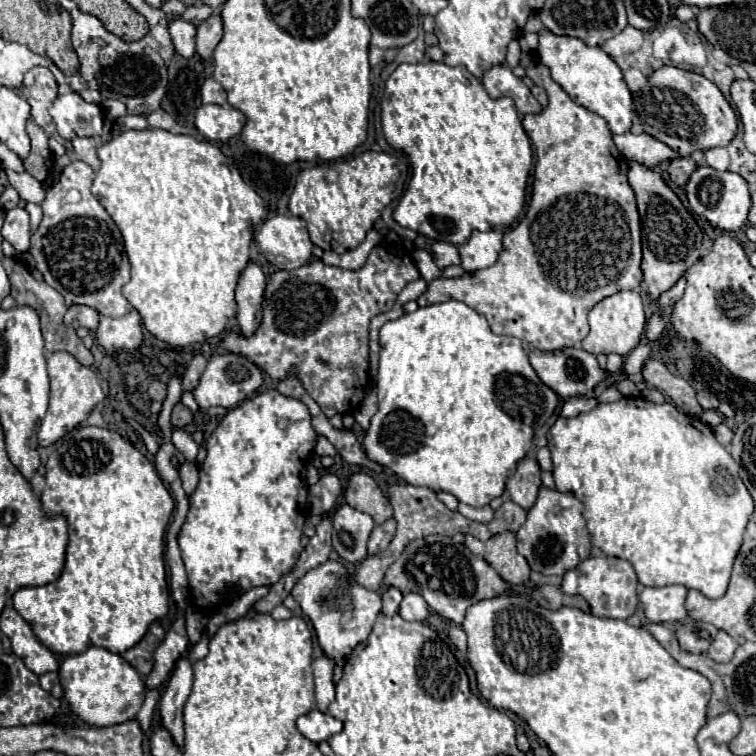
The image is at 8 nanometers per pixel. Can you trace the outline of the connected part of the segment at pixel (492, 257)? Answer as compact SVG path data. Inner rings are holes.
M474 231L472 237L464 245L458 247L458 253L462 259L460 265L468 273L486 269L496 263L500 249L502 249L502 233L500 231L488 231L488 233Z

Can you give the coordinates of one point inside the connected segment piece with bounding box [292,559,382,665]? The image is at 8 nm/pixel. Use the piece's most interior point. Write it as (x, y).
(343, 613)

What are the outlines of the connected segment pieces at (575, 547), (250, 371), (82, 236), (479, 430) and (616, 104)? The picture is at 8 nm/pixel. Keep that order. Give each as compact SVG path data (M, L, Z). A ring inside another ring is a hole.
M540 487L536 503L528 509L526 523L518 529L518 553L526 557L532 571L542 575L564 575L590 557L590 535L582 517L584 505L572 493Z
M224 353L224 355L212 355L208 359L206 369L198 381L198 387L192 389L192 395L202 409L214 405L232 409L236 403L252 397L260 385L262 385L262 371L250 359L236 353Z
M72 161L62 169L42 203L44 219L32 235L30 253L44 281L62 293L66 305L88 305L100 315L122 317L130 311L122 295L122 287L130 281L130 263L116 223L90 193L92 181L94 171L82 161Z
M454 299L446 303L438 303L438 305L418 307L414 313L404 313L400 319L384 323L384 327L380 329L380 369L378 369L376 385L378 385L378 413L372 417L372 423L362 443L366 457L382 467L390 467L400 479L404 479L410 485L422 485L422 487L430 487L432 491L452 493L460 503L466 503L472 507L474 503L488 505L494 497L500 497L504 493L506 479L516 471L516 465L528 455L538 421L550 419L550 415L554 413L558 405L558 395L550 387L546 387L538 379L536 371L532 369L528 355L522 349L522 341L516 337L494 335L486 323L486 317L470 309L466 303L454 301Z
M552 31L538 33L536 57L542 65L550 69L552 79L574 99L580 107L600 115L610 125L612 133L626 133L632 125L632 95L624 83L622 71L616 61L602 49L590 47L582 43L582 39L574 39L568 35L554 35Z

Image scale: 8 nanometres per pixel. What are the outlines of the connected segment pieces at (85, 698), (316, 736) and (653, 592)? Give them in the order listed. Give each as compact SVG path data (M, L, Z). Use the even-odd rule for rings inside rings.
M88 647L84 653L68 655L62 661L58 675L72 713L90 727L110 727L130 721L144 703L144 679L126 659L122 659L122 655L106 651L104 647Z
M310 711L302 717L298 717L296 721L298 731L310 739L312 743L320 743L320 741L328 741L332 735L342 731L342 721L334 719L328 713L320 713L320 711Z
M682 585L644 587L640 591L640 603L644 615L654 623L686 619L686 609L684 609L686 593L688 589Z

